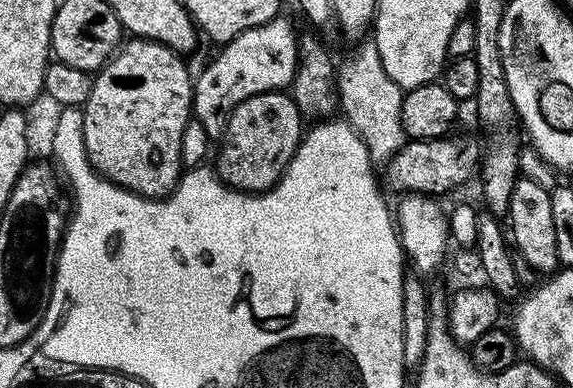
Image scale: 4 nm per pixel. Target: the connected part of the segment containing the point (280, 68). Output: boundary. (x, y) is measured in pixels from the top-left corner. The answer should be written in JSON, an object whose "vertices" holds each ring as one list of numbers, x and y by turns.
{"vertices":[[278,17,236,35,218,50,221,52,198,75,196,72,191,115,203,125,210,140,217,141,224,136,229,114,243,101,247,101,247,97,280,91,292,84,299,62,298,38,298,32,293,32,292,21]]}

